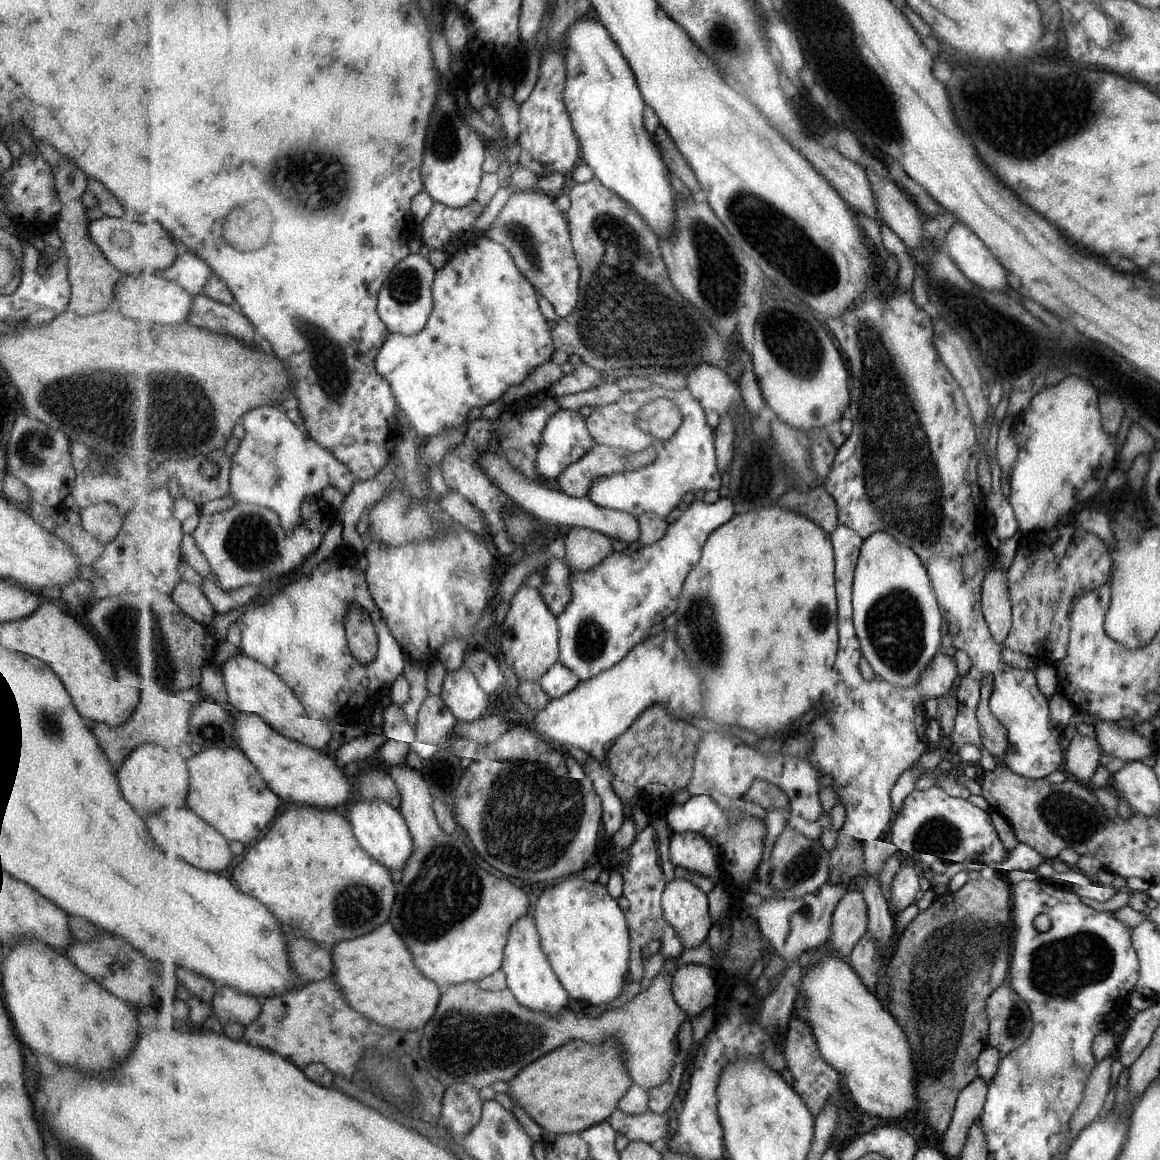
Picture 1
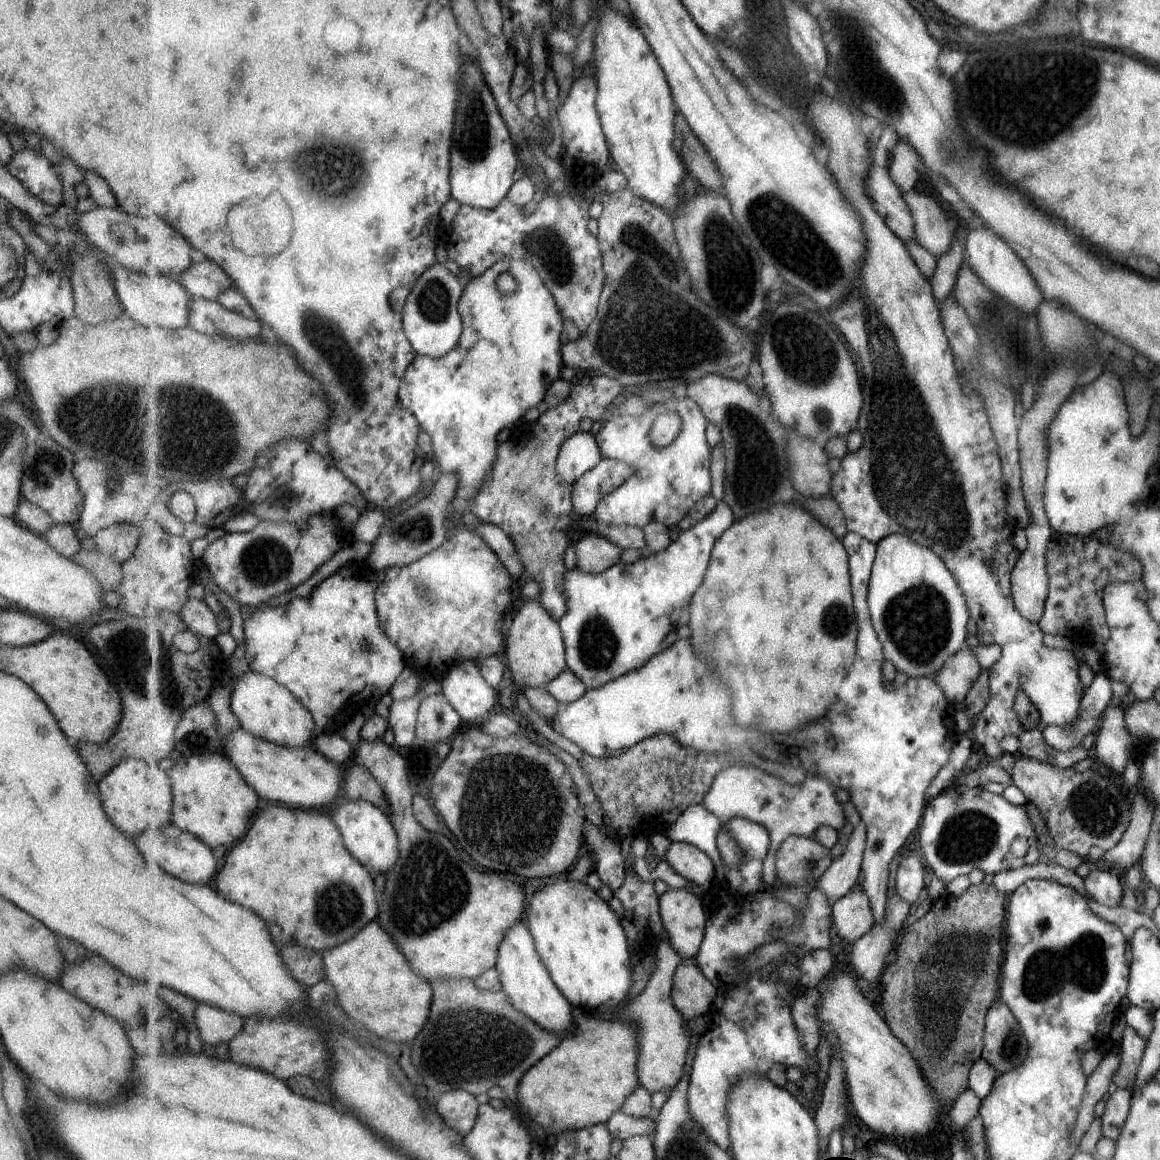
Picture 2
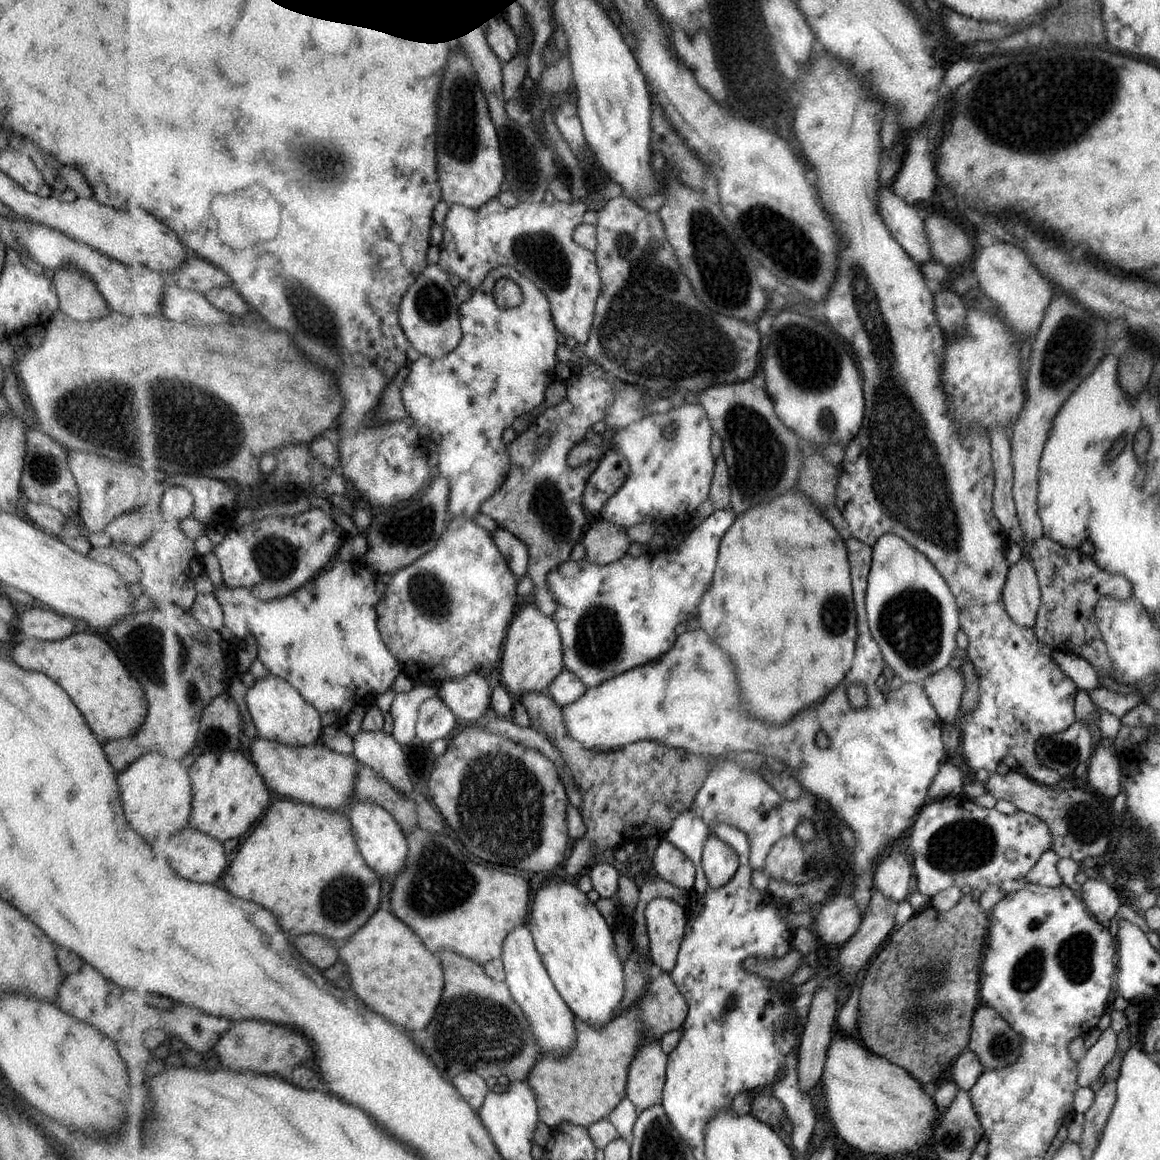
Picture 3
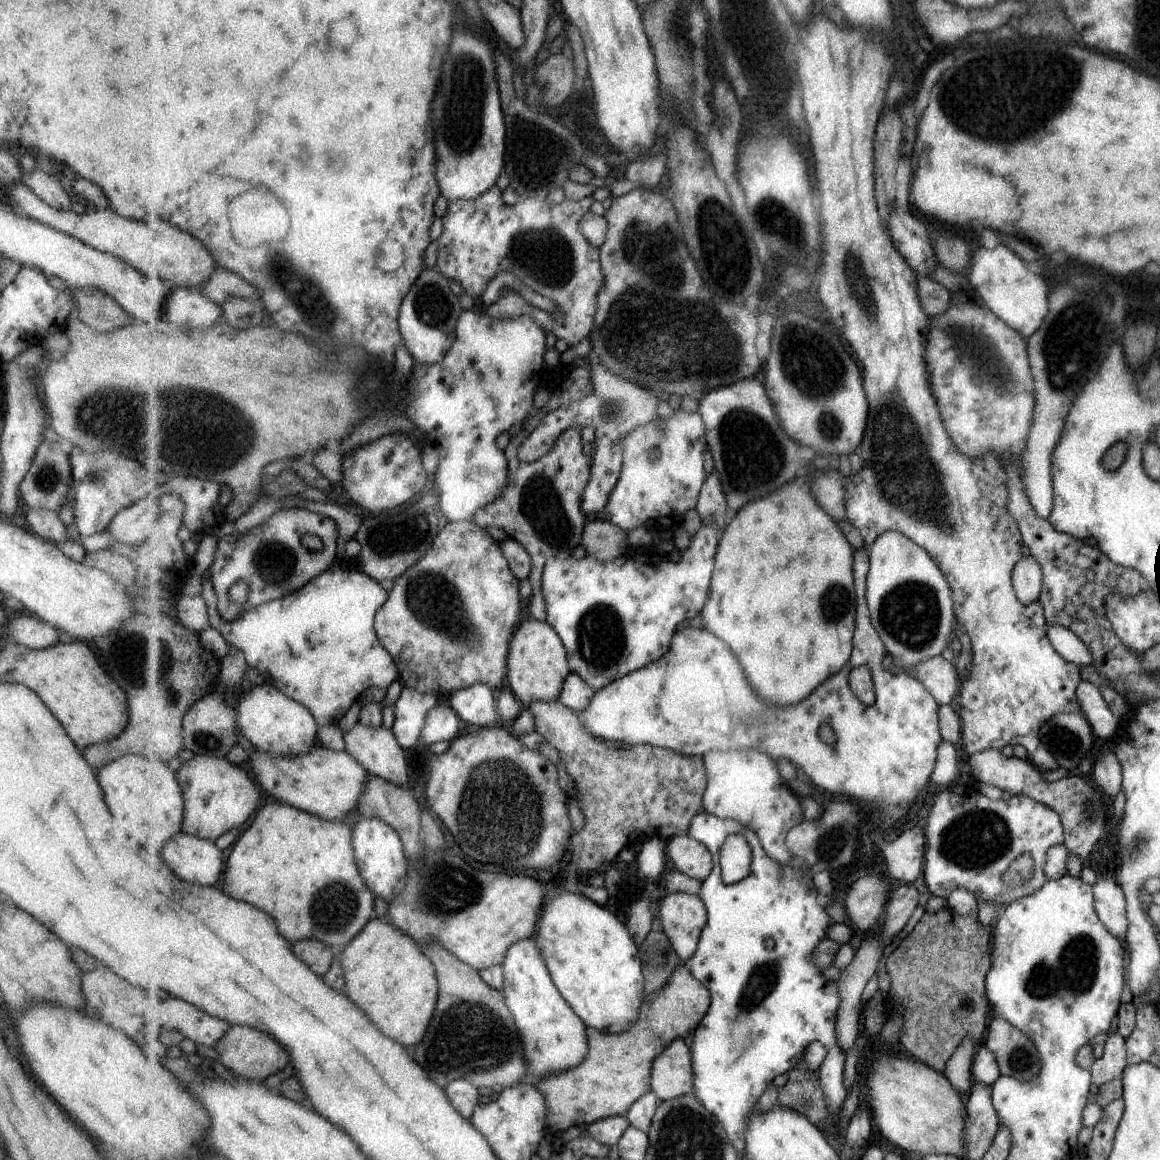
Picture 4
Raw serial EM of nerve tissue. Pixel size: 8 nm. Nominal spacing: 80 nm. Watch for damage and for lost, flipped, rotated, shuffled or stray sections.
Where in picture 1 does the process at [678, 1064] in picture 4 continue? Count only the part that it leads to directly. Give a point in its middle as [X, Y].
[477, 1036]

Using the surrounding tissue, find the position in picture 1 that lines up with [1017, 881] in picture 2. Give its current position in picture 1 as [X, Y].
[1013, 884]

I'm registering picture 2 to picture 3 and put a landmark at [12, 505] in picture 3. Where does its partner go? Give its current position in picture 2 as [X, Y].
[10, 509]

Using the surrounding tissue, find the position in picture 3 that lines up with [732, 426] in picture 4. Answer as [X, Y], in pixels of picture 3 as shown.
[736, 425]

